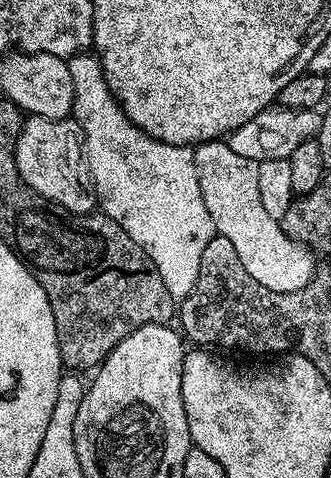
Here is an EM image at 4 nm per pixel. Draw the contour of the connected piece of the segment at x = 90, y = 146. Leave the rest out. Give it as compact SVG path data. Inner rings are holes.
M78 52L67 57L70 79L74 82L74 106L72 116L80 125L80 135L84 138L84 159L88 162L88 173L92 176L92 185L96 188L96 199L99 211L109 216L154 262L158 274L162 274L162 282L166 282L166 290L170 290L173 300L184 300L198 278L198 270L202 266L202 250L206 250L206 242L217 235L214 222L210 218L210 210L206 210L206 202L202 202L202 186L198 186L198 170L196 169L196 153L191 147L183 148L166 142L158 142L150 138L122 109L114 98L110 86L106 86L104 67L99 59L88 52Z

